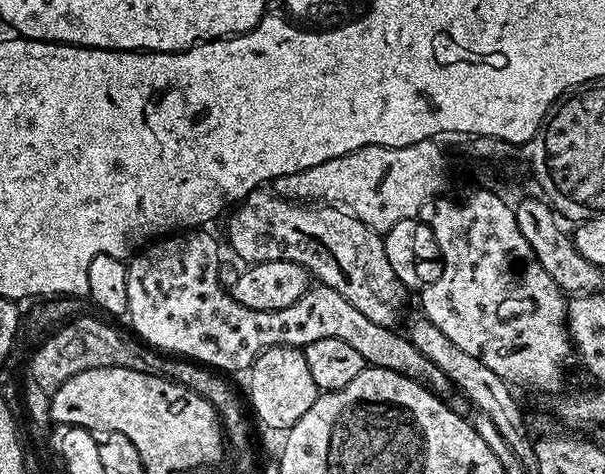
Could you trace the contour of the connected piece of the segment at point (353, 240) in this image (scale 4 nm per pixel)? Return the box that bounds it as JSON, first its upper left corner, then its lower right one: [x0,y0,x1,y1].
[229,189,407,327]

